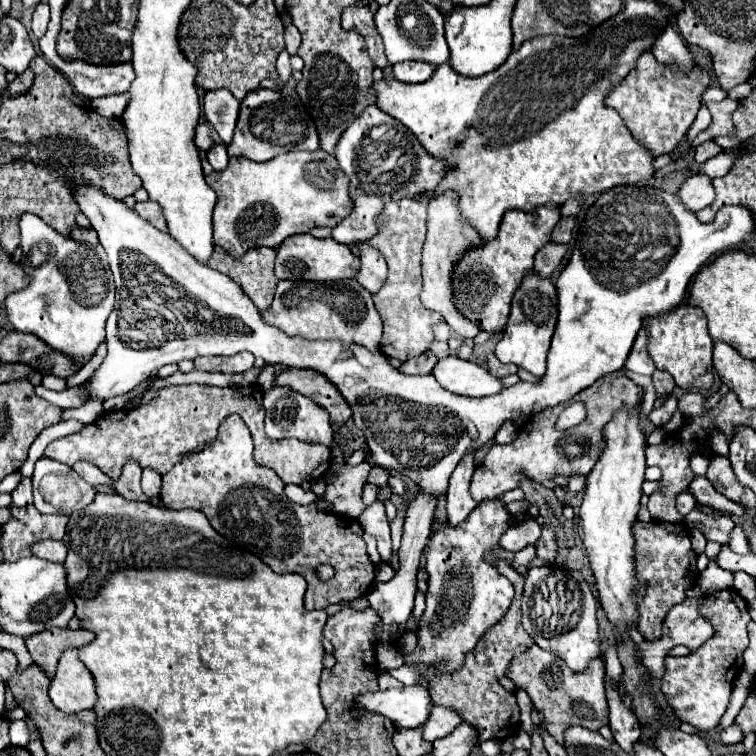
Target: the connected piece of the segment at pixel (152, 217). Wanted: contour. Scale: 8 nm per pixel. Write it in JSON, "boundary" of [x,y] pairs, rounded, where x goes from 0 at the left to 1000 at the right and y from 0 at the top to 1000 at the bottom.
{"boundary":[[[193,265],[193,267],[180,267],[180,280],[190,288],[190,291],[196,291],[201,299],[206,299],[209,304],[214,304],[214,307],[222,307],[222,299],[217,296],[217,286],[214,286],[214,280],[212,280],[212,272],[204,267],[204,265]]]}

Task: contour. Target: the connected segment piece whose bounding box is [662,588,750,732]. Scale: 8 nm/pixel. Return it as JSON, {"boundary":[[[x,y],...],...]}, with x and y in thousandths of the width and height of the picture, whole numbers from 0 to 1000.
{"boundary":[[[968,778],[963,780],[947,780],[942,786],[934,786],[929,794],[926,812],[939,820],[939,825],[947,831],[942,844],[929,852],[921,862],[910,868],[884,868],[881,870],[881,892],[876,897],[876,918],[884,926],[884,934],[892,939],[892,944],[902,952],[915,958],[921,966],[934,968],[950,960],[952,950],[958,947],[971,897],[981,886],[981,862],[989,857],[989,836],[987,825],[992,823],[987,794]]]}

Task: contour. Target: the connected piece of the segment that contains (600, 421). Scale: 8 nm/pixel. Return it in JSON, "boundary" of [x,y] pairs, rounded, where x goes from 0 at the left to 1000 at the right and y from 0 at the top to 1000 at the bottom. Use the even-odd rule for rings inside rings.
{"boundary":[[[812,492],[807,497],[799,497],[788,503],[780,513],[765,519],[754,532],[770,532],[775,537],[775,553],[770,561],[751,566],[746,571],[735,569],[735,556],[738,548],[751,537],[751,534],[738,534],[733,540],[722,540],[714,548],[706,548],[693,563],[685,569],[685,577],[677,587],[651,587],[646,595],[640,611],[630,619],[624,638],[622,638],[622,653],[627,661],[640,664],[664,656],[669,648],[680,648],[688,643],[690,632],[701,632],[706,638],[720,638],[728,635],[730,630],[757,630],[757,627],[770,627],[778,630],[783,616],[788,614],[796,593],[799,593],[799,579],[796,569],[799,563],[810,556],[810,548],[820,542],[823,537],[839,540],[847,534],[852,516],[841,511],[825,492]]]}

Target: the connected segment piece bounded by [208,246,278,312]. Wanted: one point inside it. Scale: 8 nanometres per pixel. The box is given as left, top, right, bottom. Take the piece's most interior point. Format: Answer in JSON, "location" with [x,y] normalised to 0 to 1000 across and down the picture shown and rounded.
{"location":[336,358]}

